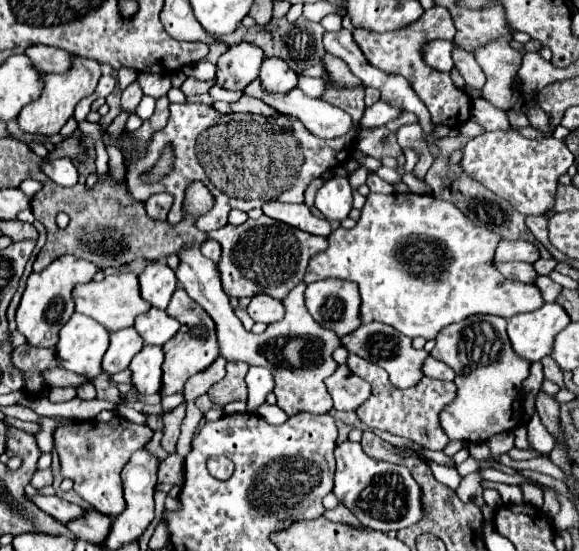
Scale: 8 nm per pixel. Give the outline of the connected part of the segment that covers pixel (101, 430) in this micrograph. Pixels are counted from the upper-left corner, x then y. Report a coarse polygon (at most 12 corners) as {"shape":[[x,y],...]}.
{"shape":[[60,416],[62,476],[92,508],[126,508],[120,472],[154,432]]}

